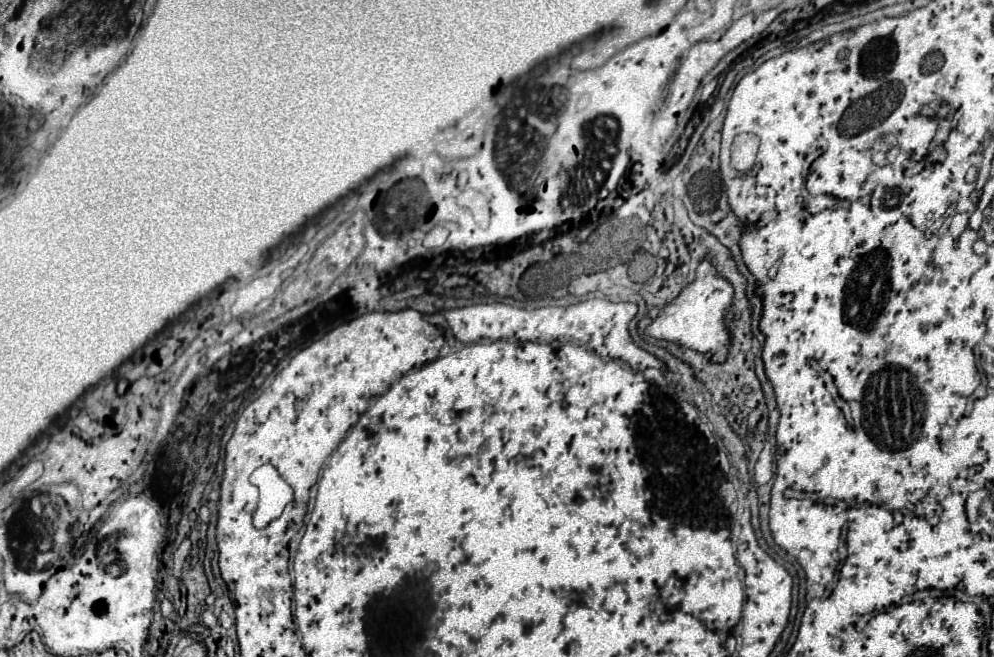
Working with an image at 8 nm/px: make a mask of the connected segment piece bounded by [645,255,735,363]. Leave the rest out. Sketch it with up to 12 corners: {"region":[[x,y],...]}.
{"region":[[711,255],[645,327],[723,363],[733,285]]}

